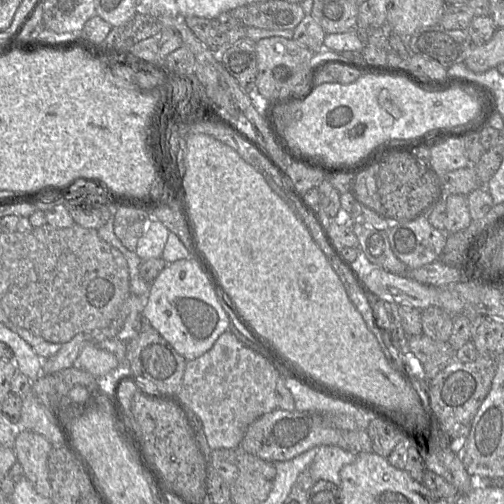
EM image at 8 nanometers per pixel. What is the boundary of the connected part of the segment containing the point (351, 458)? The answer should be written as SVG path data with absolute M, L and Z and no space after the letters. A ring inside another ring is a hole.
M320 446L311 465L309 473L313 484L319 480L329 481L340 489L340 470L355 461L358 454L337 446Z

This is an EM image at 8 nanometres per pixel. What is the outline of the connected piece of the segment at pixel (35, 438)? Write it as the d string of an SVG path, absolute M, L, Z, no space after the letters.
M16 429L14 453L23 468L24 476L34 490L45 498L50 498L51 486L47 459L52 445L40 434L26 429Z

